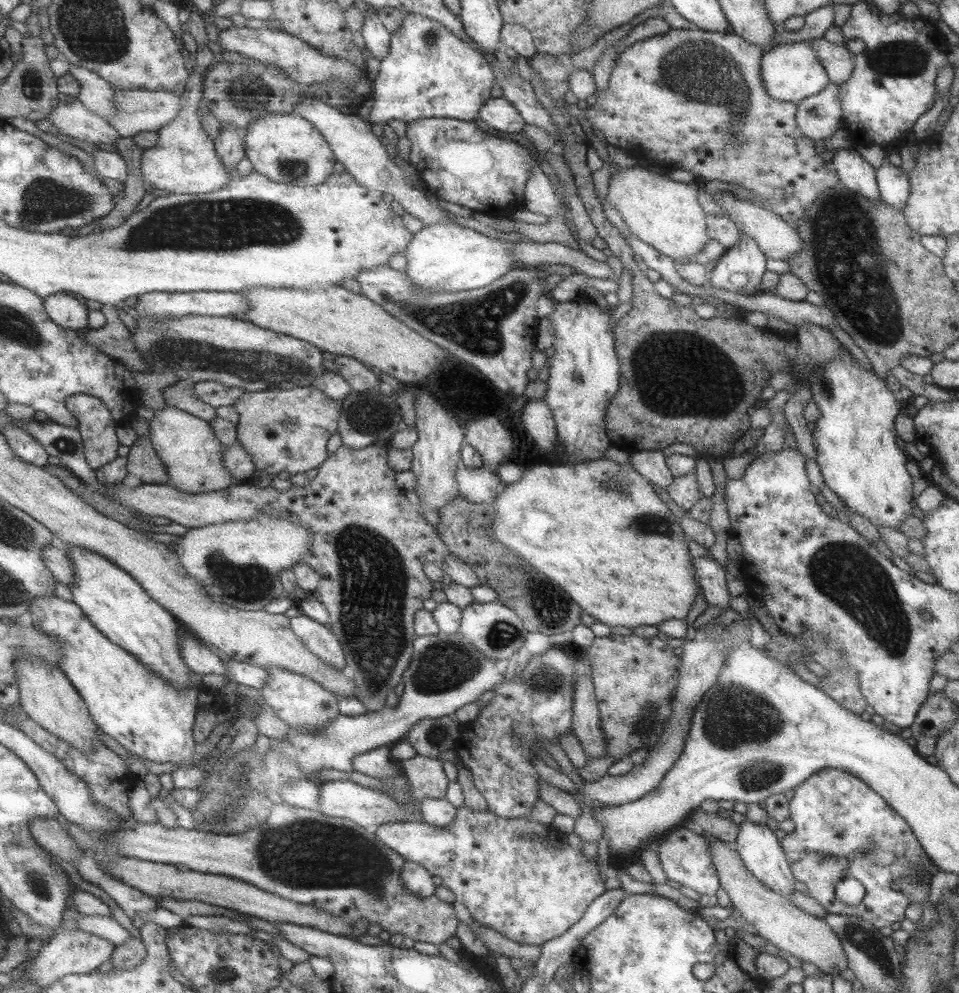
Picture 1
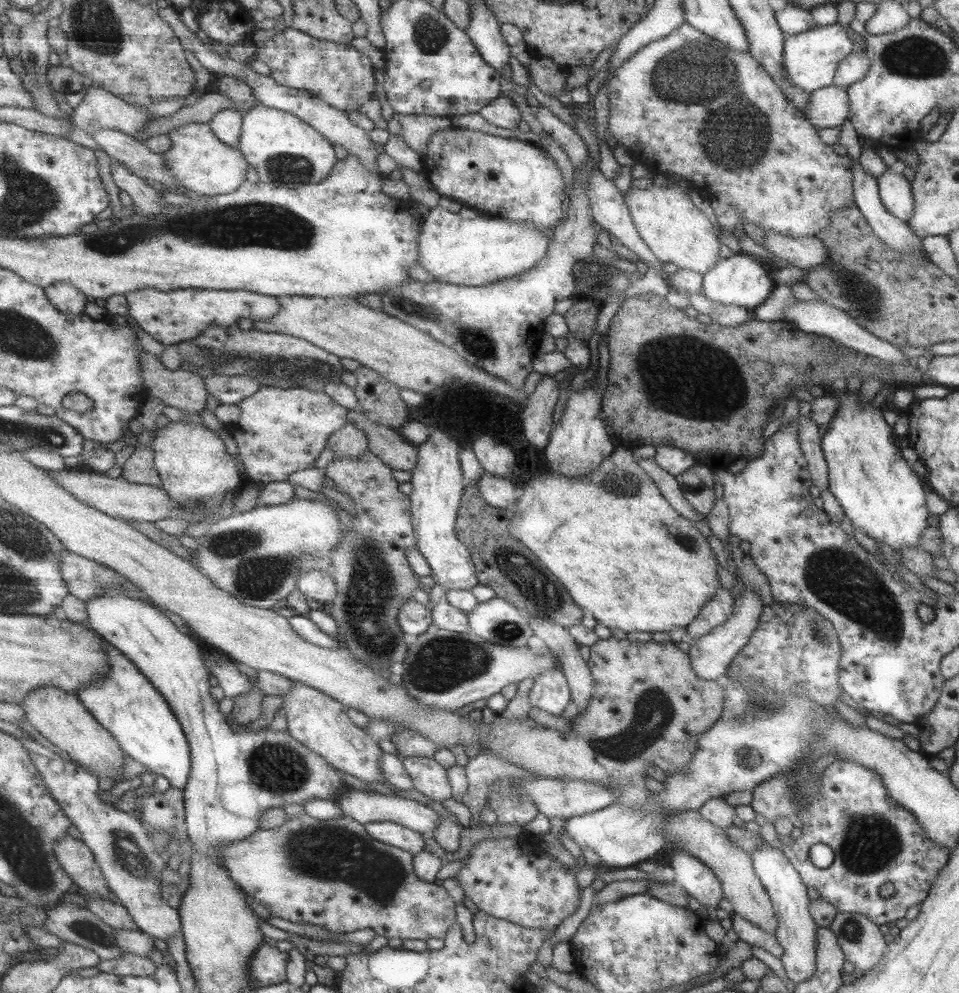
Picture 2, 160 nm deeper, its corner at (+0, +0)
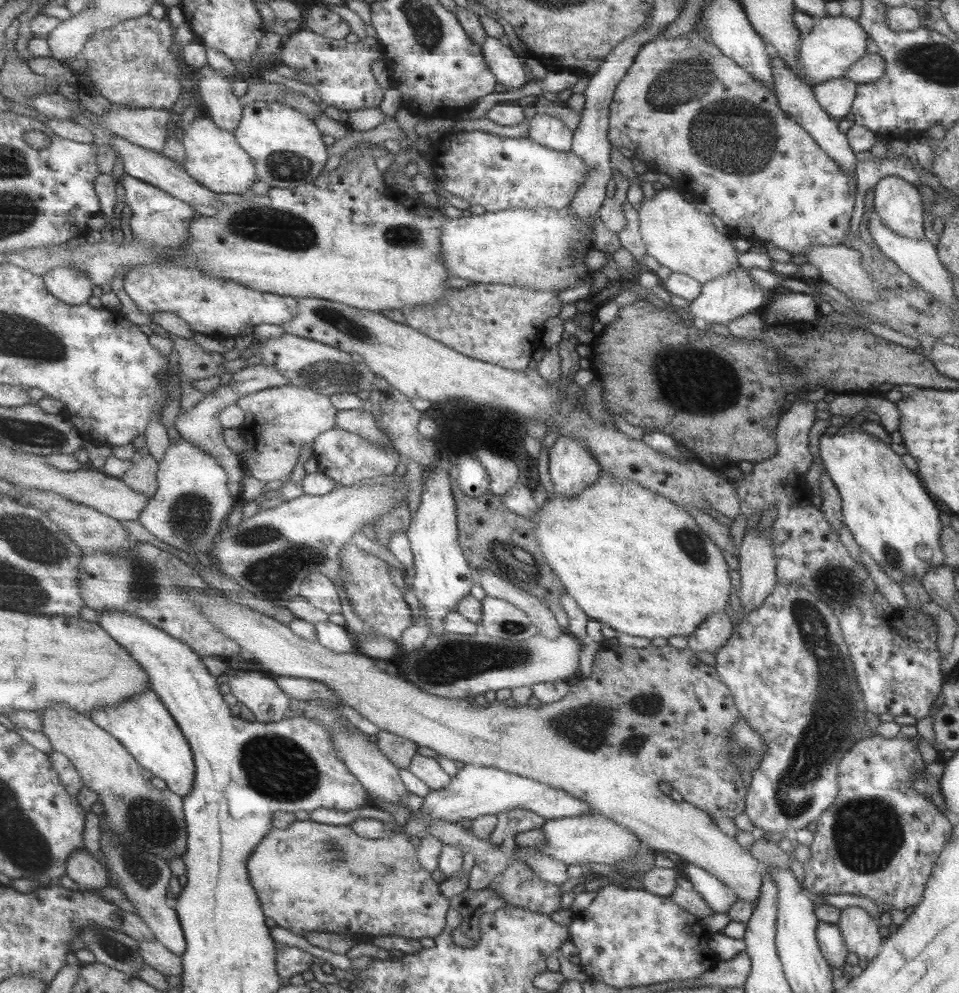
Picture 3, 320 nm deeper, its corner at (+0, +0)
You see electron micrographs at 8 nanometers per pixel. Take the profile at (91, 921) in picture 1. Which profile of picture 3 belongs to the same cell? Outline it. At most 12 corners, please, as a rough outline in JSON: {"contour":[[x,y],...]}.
{"contour":[[158,940],[139,943],[141,956],[167,976],[182,977],[183,958]]}

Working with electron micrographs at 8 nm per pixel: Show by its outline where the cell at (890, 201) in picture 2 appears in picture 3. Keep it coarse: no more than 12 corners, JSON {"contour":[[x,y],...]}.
{"contour":[[898,176],[874,186],[883,226],[913,241],[923,235],[916,187]]}

